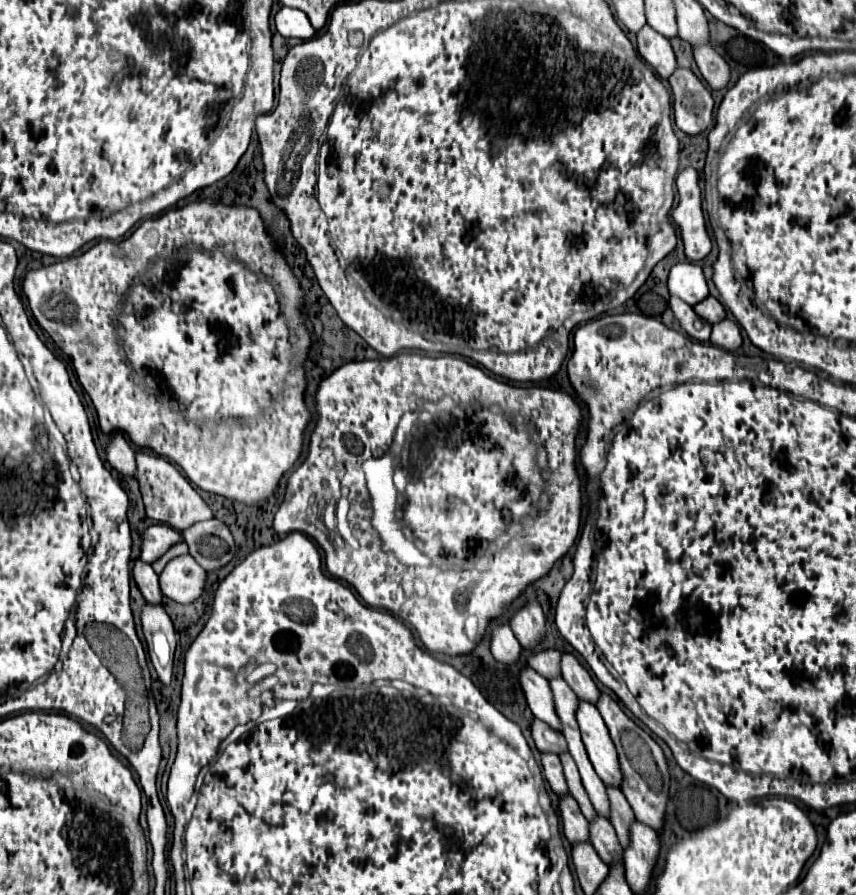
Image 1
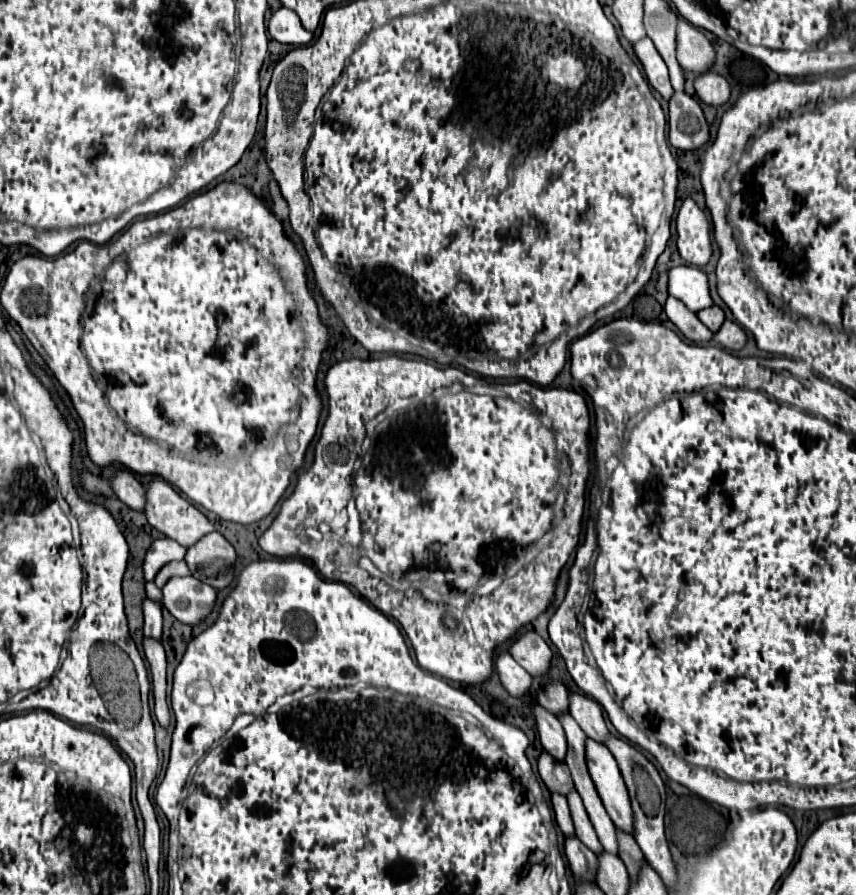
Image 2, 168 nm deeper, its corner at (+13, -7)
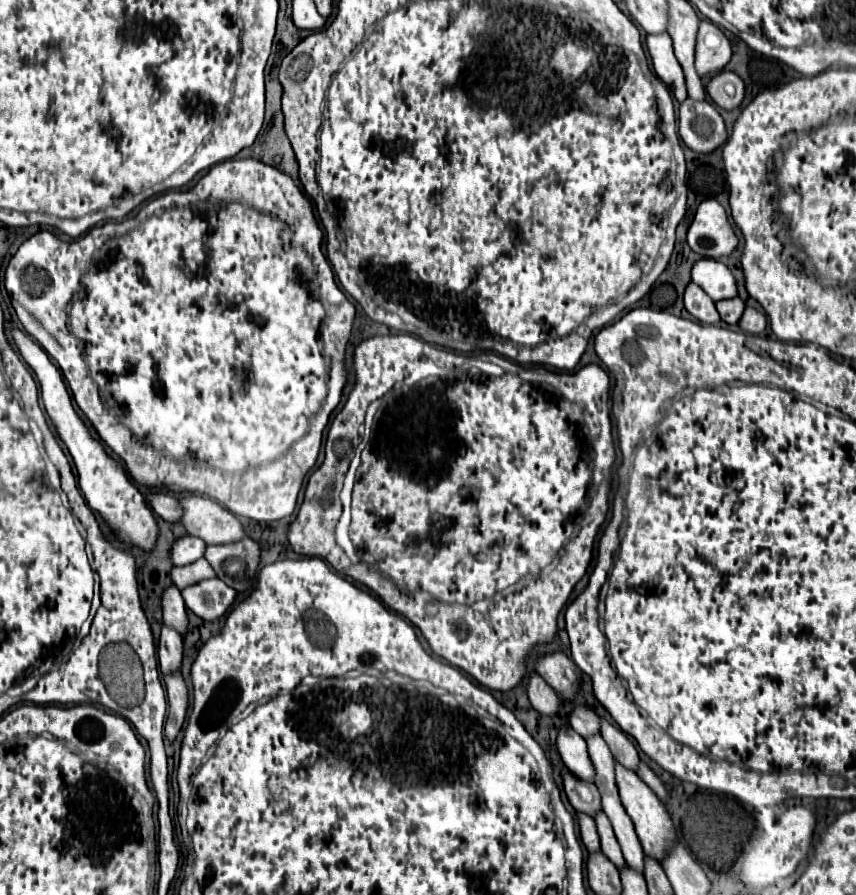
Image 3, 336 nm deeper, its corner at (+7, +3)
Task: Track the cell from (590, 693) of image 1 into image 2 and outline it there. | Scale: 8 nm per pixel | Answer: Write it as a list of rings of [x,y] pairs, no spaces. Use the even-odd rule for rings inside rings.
[[[568,692],[568,702],[570,702],[572,718],[586,732],[586,736],[592,740],[604,742],[608,736],[608,728],[604,724],[602,708],[598,706],[598,702],[578,692]]]

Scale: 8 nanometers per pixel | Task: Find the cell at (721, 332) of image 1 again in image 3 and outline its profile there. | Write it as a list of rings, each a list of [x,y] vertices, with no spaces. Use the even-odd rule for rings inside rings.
[[[746,308],[738,326],[748,334],[762,334],[766,324],[768,324],[768,318],[766,318],[764,312],[760,312],[756,308]]]

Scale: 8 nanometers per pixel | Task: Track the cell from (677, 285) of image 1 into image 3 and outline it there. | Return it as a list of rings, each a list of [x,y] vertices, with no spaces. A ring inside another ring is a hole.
[[[702,258],[694,264],[692,282],[696,282],[714,302],[738,296],[736,278],[730,268],[712,258]]]

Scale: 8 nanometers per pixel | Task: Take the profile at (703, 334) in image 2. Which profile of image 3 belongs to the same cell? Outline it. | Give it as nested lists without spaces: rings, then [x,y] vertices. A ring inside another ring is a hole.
[[[690,282],[686,288],[684,304],[686,304],[686,310],[702,324],[720,324],[720,314],[716,310],[716,302],[712,298],[708,298],[708,294],[704,294],[704,290],[700,286],[696,286],[694,282]]]

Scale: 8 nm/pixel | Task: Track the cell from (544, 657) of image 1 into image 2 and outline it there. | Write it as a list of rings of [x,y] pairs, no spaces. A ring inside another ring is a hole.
[[[548,682],[544,688],[536,690],[536,700],[540,706],[550,710],[552,714],[560,714],[568,710],[568,690],[562,682]]]

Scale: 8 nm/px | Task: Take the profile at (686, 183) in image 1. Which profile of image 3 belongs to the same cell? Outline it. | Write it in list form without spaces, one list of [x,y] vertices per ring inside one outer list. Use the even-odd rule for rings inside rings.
[[[714,198],[704,200],[688,228],[688,244],[706,258],[730,256],[738,246],[738,236],[728,222],[728,214]]]

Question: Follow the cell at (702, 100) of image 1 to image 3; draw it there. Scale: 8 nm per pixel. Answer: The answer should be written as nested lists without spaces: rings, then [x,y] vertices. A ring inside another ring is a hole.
[[[686,98],[680,104],[678,132],[684,144],[698,154],[712,154],[728,140],[724,120],[718,110],[708,102],[692,98]]]

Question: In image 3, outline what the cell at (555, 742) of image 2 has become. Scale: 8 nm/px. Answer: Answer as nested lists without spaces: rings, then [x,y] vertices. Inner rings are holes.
[[[570,726],[562,728],[558,734],[558,752],[568,766],[568,770],[584,780],[592,782],[592,762],[588,758],[588,746],[580,734],[576,734]]]

